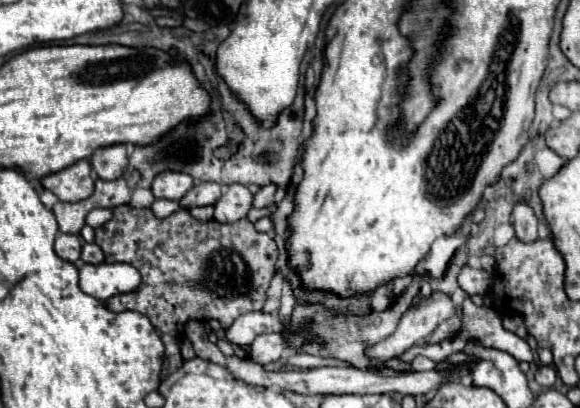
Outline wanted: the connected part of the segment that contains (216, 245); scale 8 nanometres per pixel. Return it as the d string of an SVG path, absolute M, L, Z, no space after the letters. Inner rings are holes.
M128 204L118 206L114 208L112 220L96 228L96 244L104 250L106 262L126 262L138 268L142 274L144 282L136 292L112 296L106 302L106 306L112 312L134 310L150 318L150 322L160 332L162 342L166 346L166 362L164 362L162 378L166 378L172 370L176 370L182 364L178 342L184 324L188 320L220 318L222 328L230 328L240 314L262 310L266 302L268 286L276 274L276 258L278 258L276 242L266 232L258 232L248 218L242 218L234 224L220 224L216 220L198 222L196 218L190 216L186 208L180 208L178 212L166 218L156 218L150 208L134 208Z

